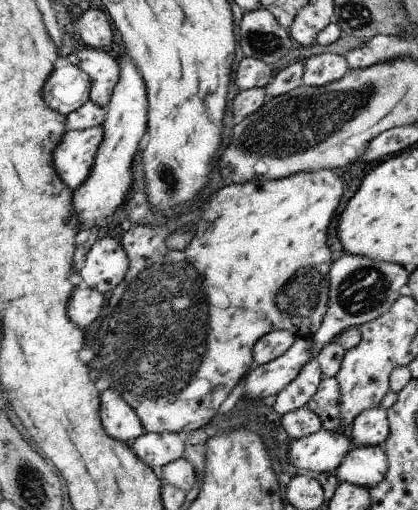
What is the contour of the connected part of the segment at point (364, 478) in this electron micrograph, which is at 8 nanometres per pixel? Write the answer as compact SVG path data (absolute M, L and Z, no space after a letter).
M353 446L344 462L336 468L335 474L341 483L371 490L388 474L388 464L388 455L382 446Z

